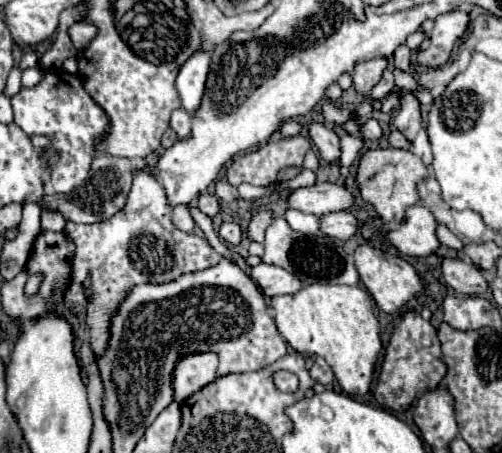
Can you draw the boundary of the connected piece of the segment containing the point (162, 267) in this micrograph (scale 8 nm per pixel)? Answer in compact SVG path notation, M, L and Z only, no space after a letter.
M135 170L127 204L111 220L95 224L67 222L65 236L75 246L72 282L84 281L89 276L91 296L87 304L87 330L91 348L99 358L109 348L111 320L135 286L169 282L185 272L205 270L223 260L223 256L217 254L205 238L187 234L173 224L165 188L149 170Z

